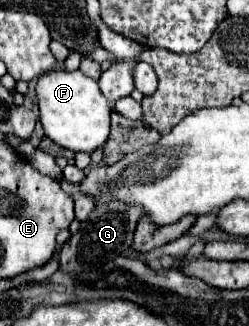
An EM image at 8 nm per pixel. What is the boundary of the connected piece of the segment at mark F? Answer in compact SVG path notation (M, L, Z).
M52 70L44 74L36 84L36 98L40 108L40 122L44 126L46 136L74 154L86 152L92 154L96 148L104 146L110 134L110 102L100 92L96 80L84 76L80 70Z

